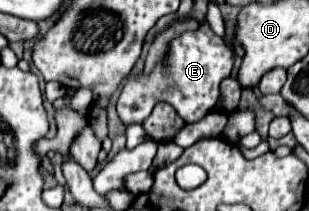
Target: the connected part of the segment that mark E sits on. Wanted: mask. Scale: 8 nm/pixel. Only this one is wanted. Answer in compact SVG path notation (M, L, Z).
M202 21L196 31L186 31L168 43L166 55L156 63L156 67L144 75L128 75L126 85L118 97L118 117L124 125L142 123L156 103L170 103L186 123L196 123L206 117L220 95L220 81L230 77L234 67L234 57L216 33L210 29L208 21Z

